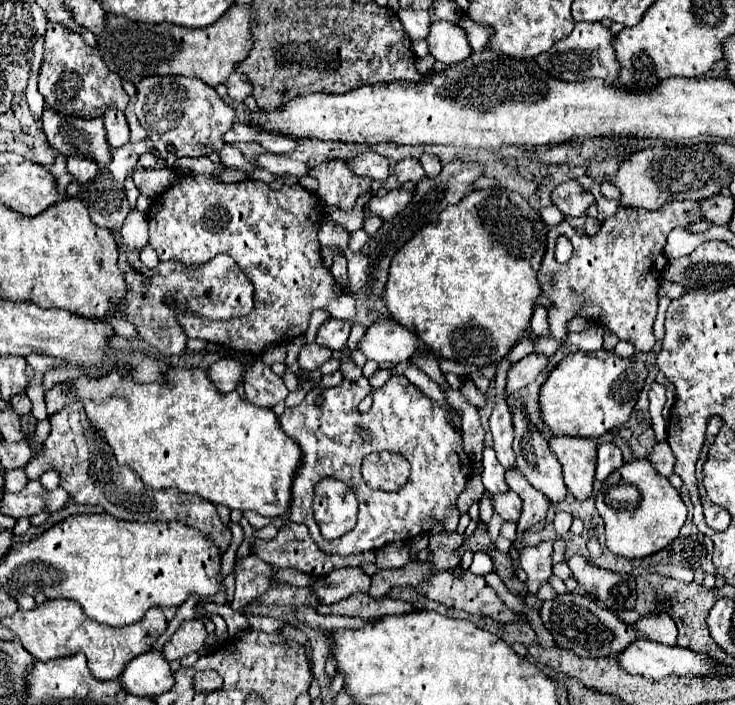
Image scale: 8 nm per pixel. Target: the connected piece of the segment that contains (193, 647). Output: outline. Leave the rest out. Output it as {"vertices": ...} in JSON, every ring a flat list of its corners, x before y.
{"vertices":[[200,620,182,622,180,628,174,632,174,636,164,646,164,656,168,662,180,660,186,654,198,652,204,646,204,640,206,640,206,628]]}

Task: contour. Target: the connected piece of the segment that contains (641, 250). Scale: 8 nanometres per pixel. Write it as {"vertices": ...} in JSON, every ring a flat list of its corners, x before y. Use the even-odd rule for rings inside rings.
{"vertices":[[676,200,662,210,650,212,644,208,624,208,604,220,594,236,576,234,564,220,548,230,548,250,540,268,541,295,548,296,554,306,548,308,550,336,562,342,566,338,566,322,574,316,610,326,620,340,628,340,638,352,650,352,654,338,654,320,658,314,658,286,662,272,668,264,664,256,666,236,676,226,690,226,704,220,700,202],[564,236,572,242,574,252,568,264,558,264,554,258,556,238],[602,318,608,318,602,322]]}

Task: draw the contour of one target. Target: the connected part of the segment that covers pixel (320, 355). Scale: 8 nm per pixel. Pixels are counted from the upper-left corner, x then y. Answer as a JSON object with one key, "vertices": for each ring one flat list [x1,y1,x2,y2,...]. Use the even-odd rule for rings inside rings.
{"vertices":[[312,342,312,344,304,344,298,356,298,362,304,370,312,372,316,368,320,368,324,362,328,362,332,358,332,350,328,348,320,348,320,344]]}

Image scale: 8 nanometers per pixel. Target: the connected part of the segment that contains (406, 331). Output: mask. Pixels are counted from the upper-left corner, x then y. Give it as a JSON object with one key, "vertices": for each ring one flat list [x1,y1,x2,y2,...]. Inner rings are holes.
{"vertices":[[384,320,368,328,368,334,360,342,360,350,368,360,376,360,378,364,400,364,418,350,418,344,420,338,414,328,406,328,396,320]]}

